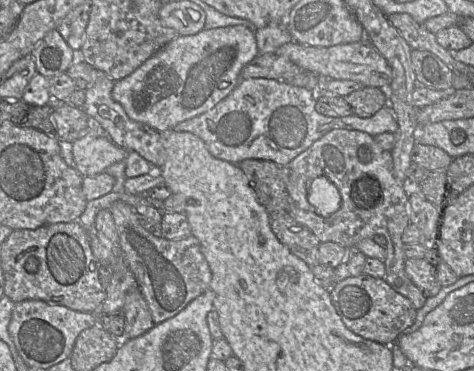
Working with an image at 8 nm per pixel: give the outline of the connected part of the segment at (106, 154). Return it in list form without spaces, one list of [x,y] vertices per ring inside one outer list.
[[[87,130],[72,142],[74,167],[82,177],[104,173],[110,165],[123,160],[128,151],[109,138],[93,135]]]

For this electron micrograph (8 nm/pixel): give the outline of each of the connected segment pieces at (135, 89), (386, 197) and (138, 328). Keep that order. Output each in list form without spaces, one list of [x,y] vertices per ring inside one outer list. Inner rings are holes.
[[[243,25],[203,29],[194,35],[177,36],[142,63],[133,73],[115,81],[111,93],[112,98],[123,107],[131,120],[146,124],[162,133],[216,106],[238,85],[242,68],[258,55],[255,31]]]
[[[333,129],[315,141],[305,151],[296,156],[289,163],[281,167],[282,179],[288,193],[289,214],[300,224],[307,227],[319,240],[319,242],[335,242],[346,248],[355,245],[364,238],[372,238],[374,235],[383,235],[386,239],[386,258],[384,280],[398,293],[407,297],[413,307],[418,310],[426,302],[427,297],[405,272],[404,243],[402,232],[410,223],[409,205],[407,199],[406,179],[400,181],[394,175],[391,151],[381,148],[368,133],[358,130]],[[318,177],[327,177],[338,189],[341,195],[341,205],[332,215],[323,217],[314,211],[307,200],[307,189],[310,182]]]
[[[139,287],[126,294],[122,315],[125,328],[121,340],[141,336],[154,326],[148,305]]]

